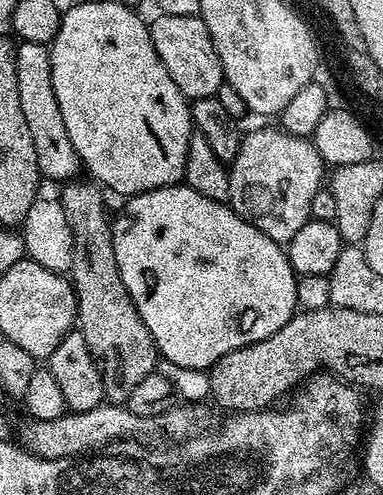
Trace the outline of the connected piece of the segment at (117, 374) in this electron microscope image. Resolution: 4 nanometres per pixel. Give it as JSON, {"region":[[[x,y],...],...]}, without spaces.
{"region":[[[71,181],[63,192],[57,195],[60,205],[65,209],[65,217],[69,217],[69,229],[73,229],[73,261],[69,278],[75,289],[75,309],[77,312],[77,330],[85,337],[85,345],[89,345],[89,353],[95,359],[103,378],[103,397],[108,403],[126,404],[129,393],[144,377],[156,370],[157,352],[155,342],[145,329],[145,321],[137,313],[129,293],[125,289],[125,281],[121,281],[121,273],[117,269],[117,257],[113,253],[111,240],[112,224],[107,223],[107,207],[103,204],[104,192],[94,182],[79,183]]]}

